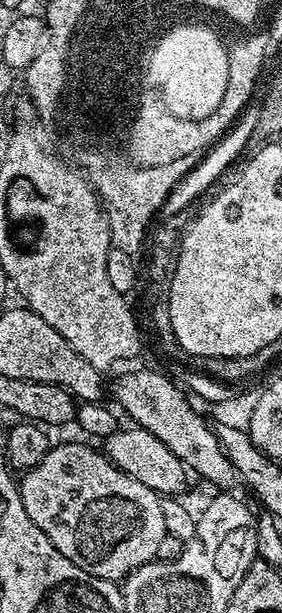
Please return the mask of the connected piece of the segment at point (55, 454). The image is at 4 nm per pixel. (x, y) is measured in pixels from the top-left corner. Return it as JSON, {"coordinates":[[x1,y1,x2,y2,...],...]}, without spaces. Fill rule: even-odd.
{"coordinates":[[60,443,49,446,48,452,30,470,19,476,18,486,22,505,30,513,30,521,50,537,54,549,62,553,78,569,94,577,113,581,123,580,134,569,153,562,158,545,164,536,161,496,150,490,142,481,134,481,125,471,119,471,108,456,87,447,84,443]]}

